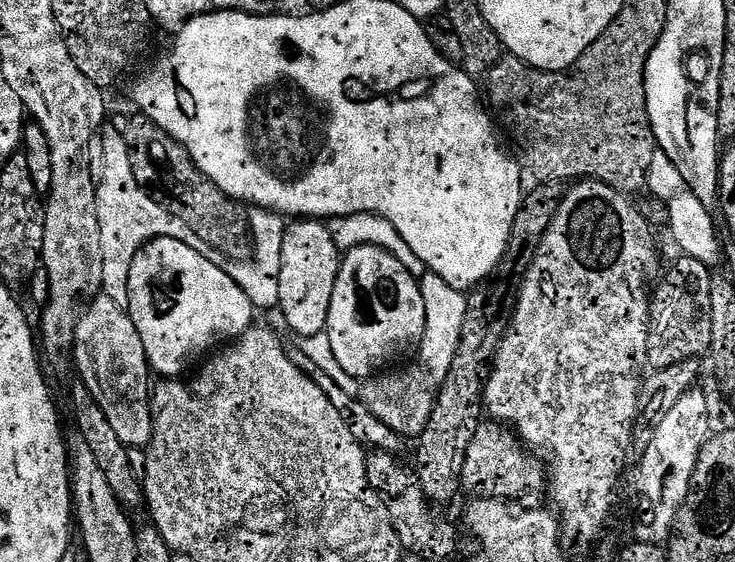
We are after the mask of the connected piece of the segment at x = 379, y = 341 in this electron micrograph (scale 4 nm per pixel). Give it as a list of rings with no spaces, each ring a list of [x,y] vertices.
[[[360,246],[351,248],[350,251],[343,253],[340,261],[340,269],[338,270],[338,282],[334,282],[334,298],[330,298],[330,314],[328,315],[327,335],[332,335],[328,340],[328,348],[332,351],[332,356],[336,359],[336,364],[348,376],[353,376],[357,382],[363,382],[379,373],[381,370],[389,367],[388,360],[392,360],[395,356],[400,356],[408,347],[419,345],[422,334],[426,330],[426,302],[422,302],[422,290],[417,277],[410,274],[410,270],[406,270],[406,266],[402,266],[402,262],[398,262],[398,258],[394,258],[394,254],[390,254],[386,250],[382,250],[378,246]]]

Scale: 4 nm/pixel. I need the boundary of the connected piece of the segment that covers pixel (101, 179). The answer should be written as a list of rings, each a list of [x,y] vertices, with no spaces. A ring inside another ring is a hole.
[[[105,127],[98,136],[100,168],[98,164],[96,186],[96,209],[98,210],[98,227],[101,230],[102,278],[104,279],[102,292],[103,295],[110,298],[110,302],[116,302],[118,306],[127,309],[130,266],[134,262],[138,250],[142,250],[151,240],[174,238],[178,242],[186,242],[186,246],[199,252],[207,253],[209,249],[206,242],[202,242],[202,238],[198,238],[198,234],[194,234],[194,230],[190,230],[190,226],[186,226],[186,222],[182,222],[182,218],[174,218],[174,214],[170,214],[162,206],[158,206],[158,202],[154,202],[154,198],[150,198],[150,194],[146,194],[146,190],[142,190],[142,186],[138,186],[138,178],[134,178],[134,166],[130,166],[130,150],[126,146],[123,131],[119,127],[117,129],[107,128]]]

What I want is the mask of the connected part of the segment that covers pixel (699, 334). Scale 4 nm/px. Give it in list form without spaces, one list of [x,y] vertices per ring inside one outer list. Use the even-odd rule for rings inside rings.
[[[681,255],[679,257],[680,261],[669,270],[664,276],[664,281],[660,284],[660,289],[655,289],[654,299],[650,304],[650,331],[648,333],[648,364],[651,367],[656,367],[657,370],[663,370],[669,368],[670,366],[678,366],[678,362],[686,362],[687,360],[695,360],[697,358],[703,357],[711,349],[712,346],[712,313],[714,311],[714,305],[712,305],[712,276],[710,268],[704,265],[702,262],[696,261],[692,257],[686,255]]]

